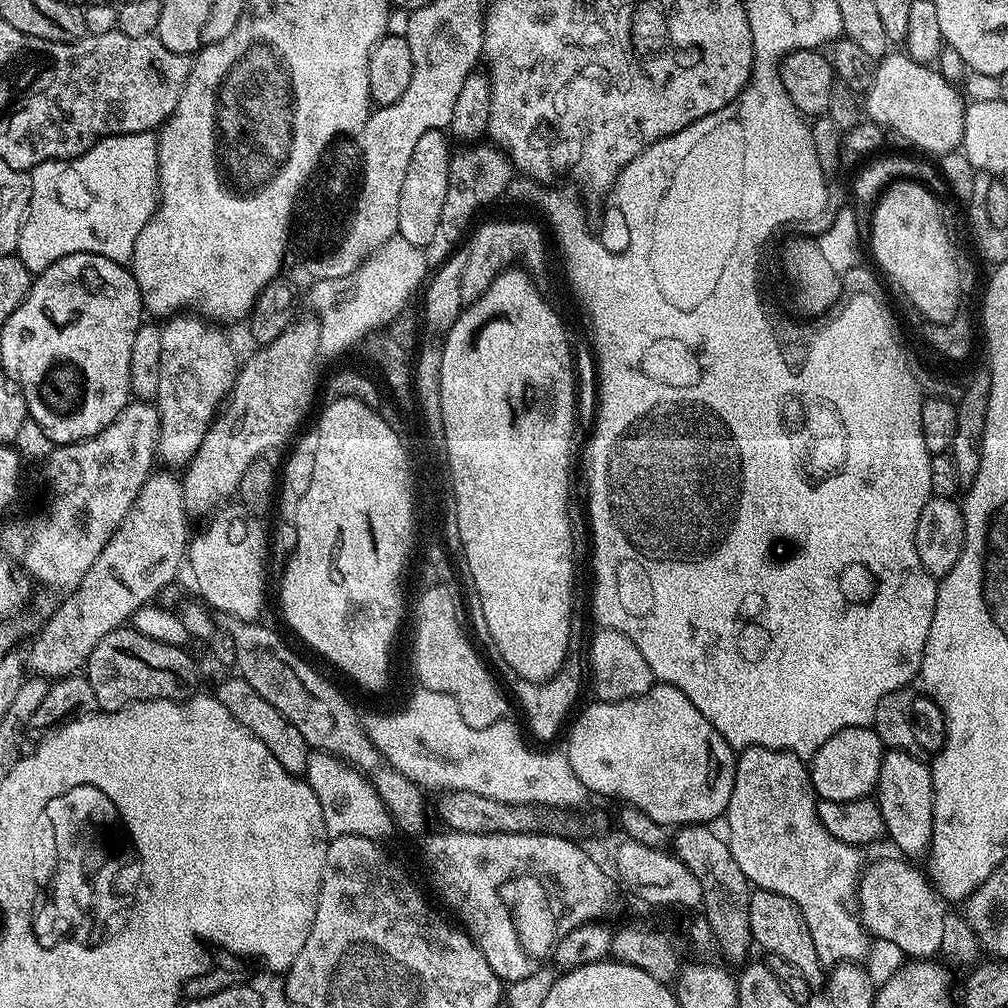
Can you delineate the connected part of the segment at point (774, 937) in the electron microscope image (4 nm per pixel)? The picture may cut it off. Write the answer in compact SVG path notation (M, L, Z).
M756 890L748 897L748 913L753 941L759 947L761 944L768 956L786 958L786 962L802 973L802 978L806 978L813 990L825 987L826 965L818 958L818 950L814 950L814 938L810 938L810 930L806 930L806 918L802 918L802 910L798 910L794 901L770 890Z

